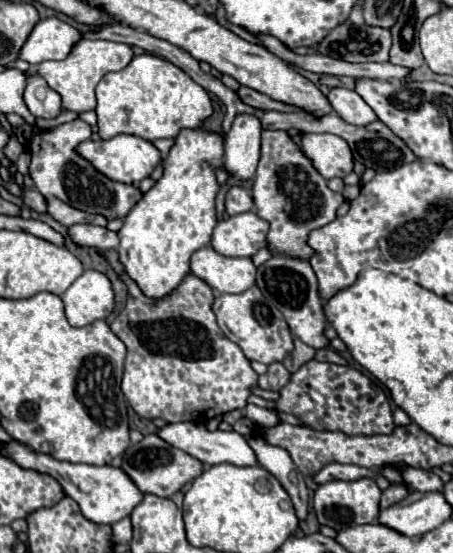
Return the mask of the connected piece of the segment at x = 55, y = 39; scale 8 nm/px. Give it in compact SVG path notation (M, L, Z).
M56 16L40 20L28 34L20 50L20 60L32 66L44 60L64 60L78 40L80 32Z

